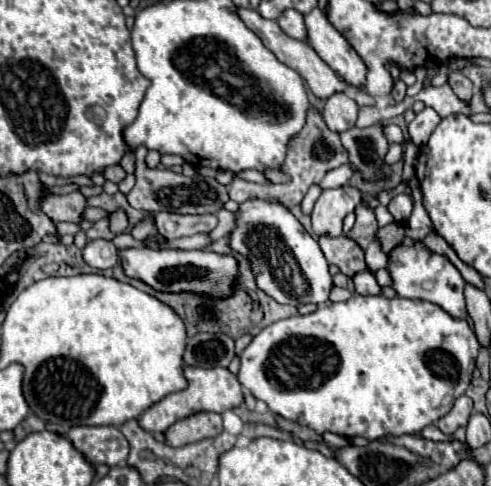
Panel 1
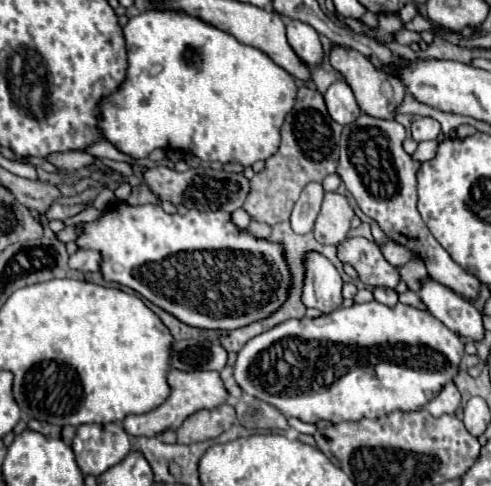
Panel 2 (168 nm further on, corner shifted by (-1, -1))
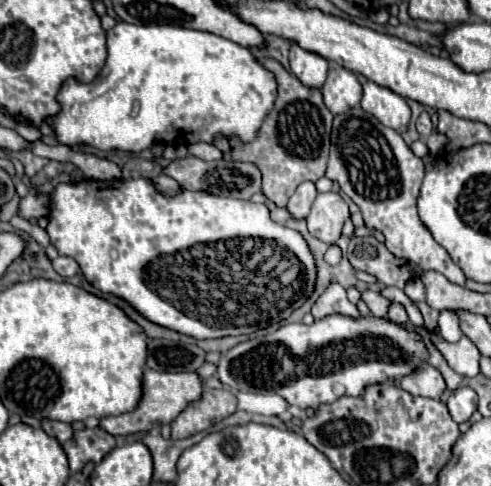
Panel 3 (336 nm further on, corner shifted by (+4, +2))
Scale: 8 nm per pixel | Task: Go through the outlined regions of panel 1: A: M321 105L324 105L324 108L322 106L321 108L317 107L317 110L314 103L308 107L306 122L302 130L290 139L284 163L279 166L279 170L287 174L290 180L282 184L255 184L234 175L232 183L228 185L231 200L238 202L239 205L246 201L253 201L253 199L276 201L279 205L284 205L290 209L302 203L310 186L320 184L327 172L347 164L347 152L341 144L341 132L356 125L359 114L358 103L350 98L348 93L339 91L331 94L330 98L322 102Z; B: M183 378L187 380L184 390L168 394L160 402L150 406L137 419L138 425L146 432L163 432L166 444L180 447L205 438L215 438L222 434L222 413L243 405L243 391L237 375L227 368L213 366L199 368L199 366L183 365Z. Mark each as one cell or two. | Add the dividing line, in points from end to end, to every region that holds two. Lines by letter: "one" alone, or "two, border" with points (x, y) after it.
A: two, border (320, 108), (319, 110), (325, 124), (330, 129), (340, 133)
B: two, border (220, 415), (216, 411), (197, 411), (177, 419), (163, 432)

